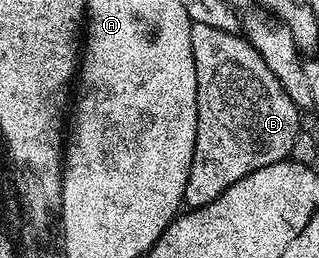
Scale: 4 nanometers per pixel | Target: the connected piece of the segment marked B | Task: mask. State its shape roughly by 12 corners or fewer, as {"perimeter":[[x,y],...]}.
{"perimeter":[[192,23],[183,201],[284,162],[301,111],[242,34]]}

